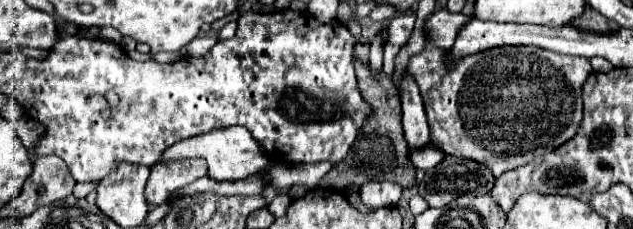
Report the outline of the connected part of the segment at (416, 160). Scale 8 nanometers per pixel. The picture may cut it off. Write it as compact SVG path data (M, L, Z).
M428 143L426 147L422 147L422 151L414 151L412 147L408 147L408 155L410 155L410 161L414 163L416 169L422 169L422 171L428 171L428 169L434 169L436 163L440 163L446 155L438 151L438 147L434 147L432 143Z

